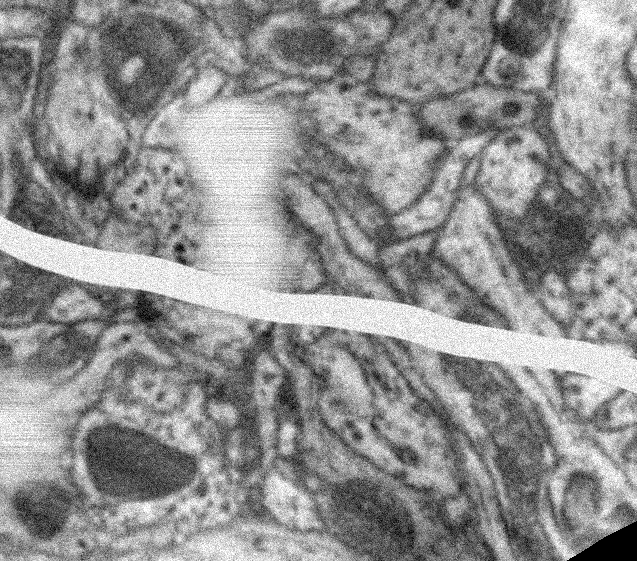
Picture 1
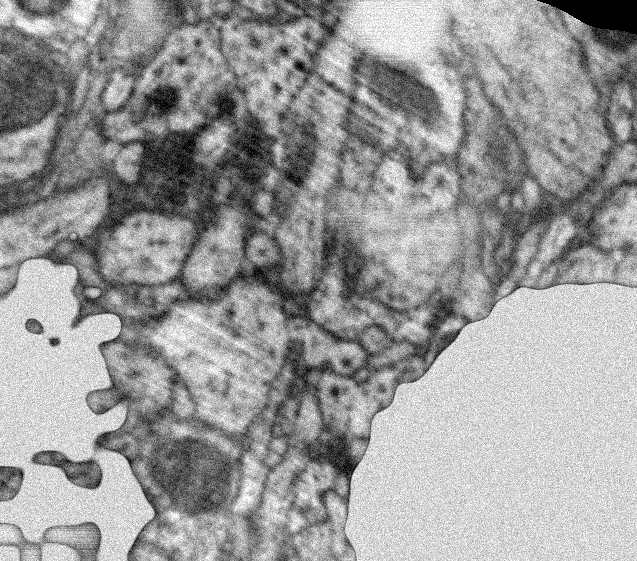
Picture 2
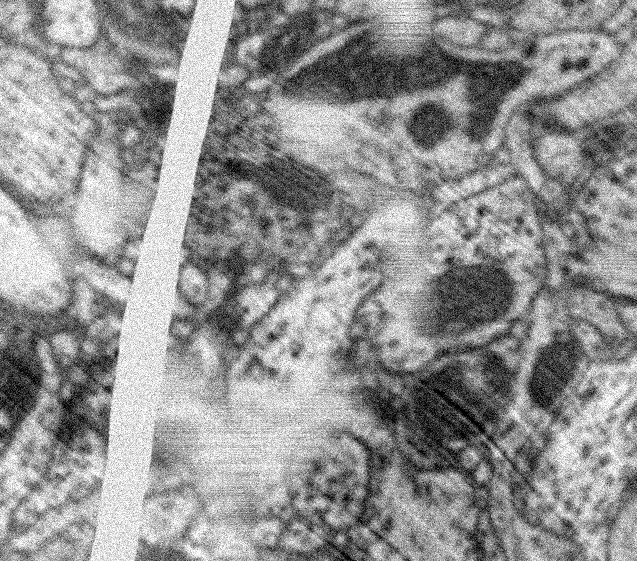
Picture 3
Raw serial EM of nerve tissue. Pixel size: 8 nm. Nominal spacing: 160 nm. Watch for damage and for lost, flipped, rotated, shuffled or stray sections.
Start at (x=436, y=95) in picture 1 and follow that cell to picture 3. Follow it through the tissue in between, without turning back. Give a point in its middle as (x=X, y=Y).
(x=37, y=137)

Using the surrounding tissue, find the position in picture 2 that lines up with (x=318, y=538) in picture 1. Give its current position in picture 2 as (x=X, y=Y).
(x=551, y=182)

